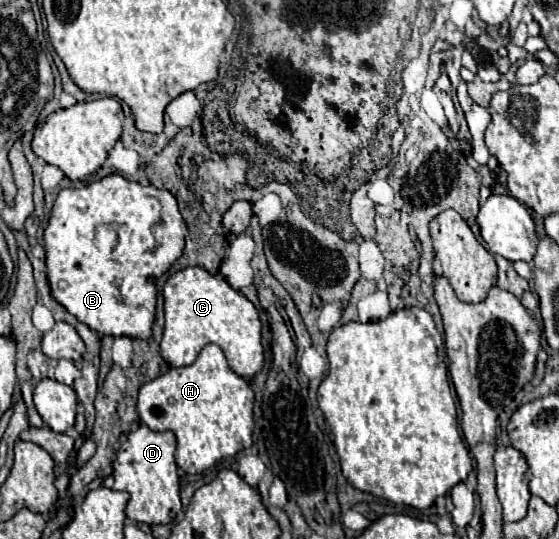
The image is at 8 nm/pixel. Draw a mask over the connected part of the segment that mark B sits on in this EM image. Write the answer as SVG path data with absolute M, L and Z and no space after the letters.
M112 173L80 189L62 189L54 201L48 227L44 229L46 269L52 295L76 315L78 321L86 323L100 335L148 339L152 335L156 309L156 279L162 277L182 255L186 231L176 199L168 189L140 185L124 179L120 173Z

